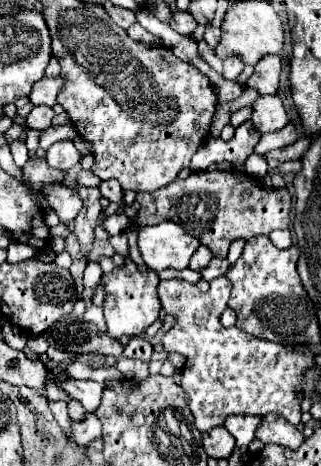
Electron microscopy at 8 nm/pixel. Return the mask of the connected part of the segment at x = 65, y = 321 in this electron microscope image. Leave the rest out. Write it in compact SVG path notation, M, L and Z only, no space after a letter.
M74 314L62 316L42 336L50 342L50 346L62 348L66 352L100 352L116 358L124 352L124 346L116 338L100 334L96 324L76 318Z

